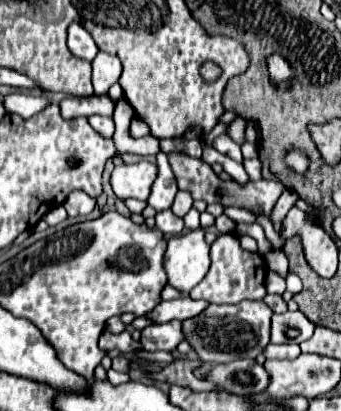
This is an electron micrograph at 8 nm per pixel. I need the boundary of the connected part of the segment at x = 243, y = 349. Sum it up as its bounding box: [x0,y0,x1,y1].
[183,300,273,364]

